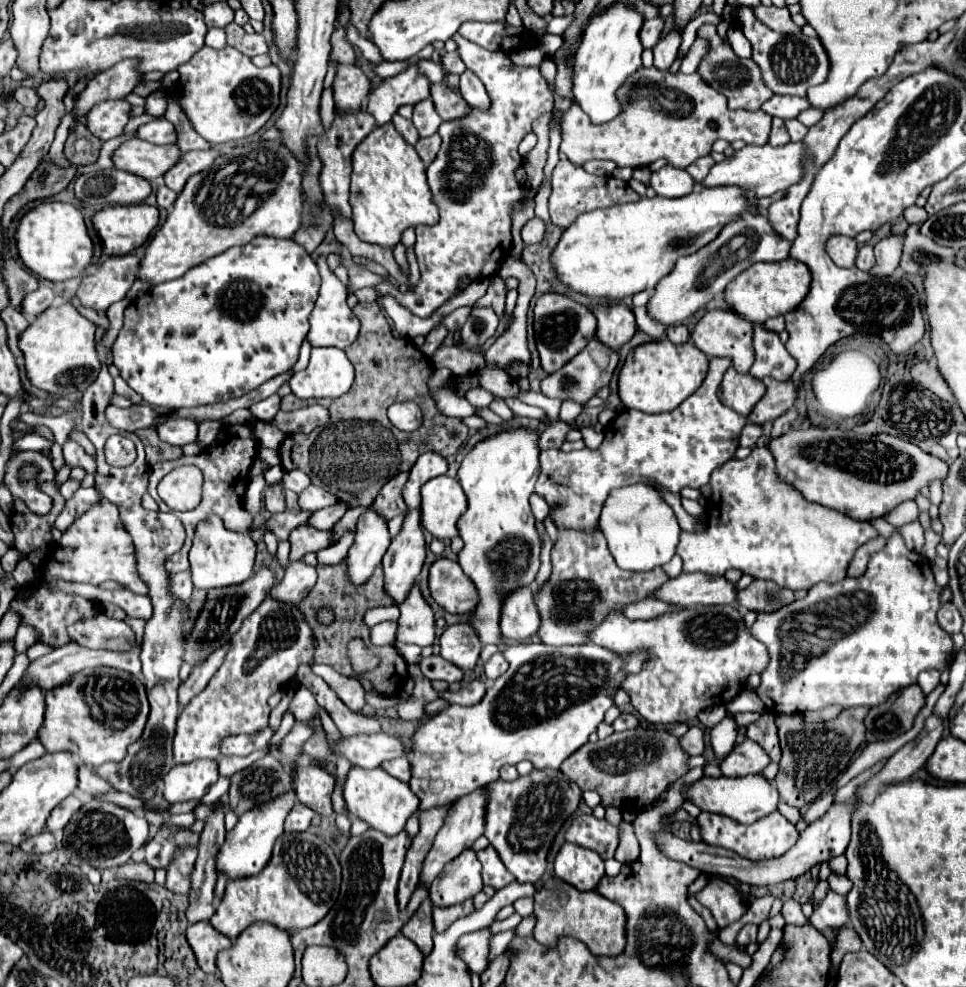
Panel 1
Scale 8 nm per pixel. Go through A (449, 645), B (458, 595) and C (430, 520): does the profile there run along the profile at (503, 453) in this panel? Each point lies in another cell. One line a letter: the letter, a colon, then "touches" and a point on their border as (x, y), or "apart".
A: touches (476, 634)
B: touches (474, 585)
C: touches (466, 503)

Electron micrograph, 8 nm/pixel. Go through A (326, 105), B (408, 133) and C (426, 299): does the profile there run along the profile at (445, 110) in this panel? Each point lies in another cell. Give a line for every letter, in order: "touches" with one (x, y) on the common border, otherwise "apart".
A: apart
B: apart
C: touches (460, 118)

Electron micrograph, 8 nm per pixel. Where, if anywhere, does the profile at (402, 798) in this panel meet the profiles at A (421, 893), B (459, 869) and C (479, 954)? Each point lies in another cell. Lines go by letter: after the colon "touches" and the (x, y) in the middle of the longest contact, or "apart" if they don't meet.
A: apart
B: apart
C: apart

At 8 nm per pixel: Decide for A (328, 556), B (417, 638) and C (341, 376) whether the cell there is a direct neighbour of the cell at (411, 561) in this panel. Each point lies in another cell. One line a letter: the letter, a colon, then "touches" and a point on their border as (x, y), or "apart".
A: apart
B: touches (408, 594)
C: apart

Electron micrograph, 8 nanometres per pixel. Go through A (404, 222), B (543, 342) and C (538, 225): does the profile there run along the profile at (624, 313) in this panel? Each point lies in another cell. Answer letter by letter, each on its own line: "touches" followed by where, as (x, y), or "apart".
A: apart
B: touches (595, 320)
C: apart

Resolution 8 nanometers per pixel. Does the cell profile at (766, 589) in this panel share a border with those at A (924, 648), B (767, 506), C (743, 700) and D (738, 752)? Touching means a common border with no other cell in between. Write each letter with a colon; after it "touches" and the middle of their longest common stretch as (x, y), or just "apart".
A: touches (771, 611)
B: touches (773, 582)
C: apart
D: apart

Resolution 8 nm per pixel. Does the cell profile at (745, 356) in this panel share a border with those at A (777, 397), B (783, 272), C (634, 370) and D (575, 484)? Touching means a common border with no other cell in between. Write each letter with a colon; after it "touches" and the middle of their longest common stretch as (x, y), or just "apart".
A: apart
B: touches (742, 317)
C: touches (699, 349)
D: touches (724, 357)

